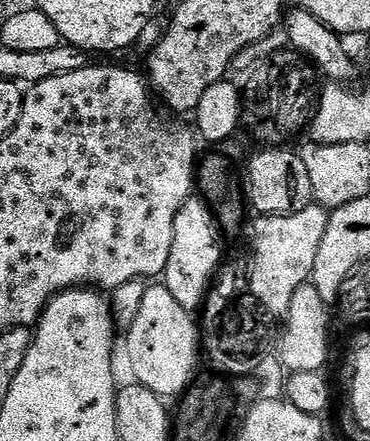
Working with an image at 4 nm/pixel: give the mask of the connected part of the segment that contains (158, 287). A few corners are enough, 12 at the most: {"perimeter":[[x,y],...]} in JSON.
{"perimeter":[[153,283],[127,331],[136,384],[180,398],[199,325]]}

